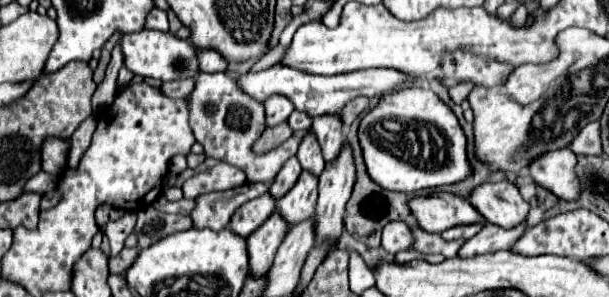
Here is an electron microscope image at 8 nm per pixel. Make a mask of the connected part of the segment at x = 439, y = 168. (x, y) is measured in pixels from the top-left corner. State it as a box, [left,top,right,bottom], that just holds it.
[359,88,471,192]

